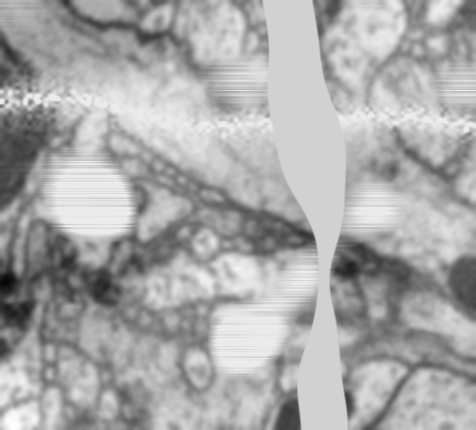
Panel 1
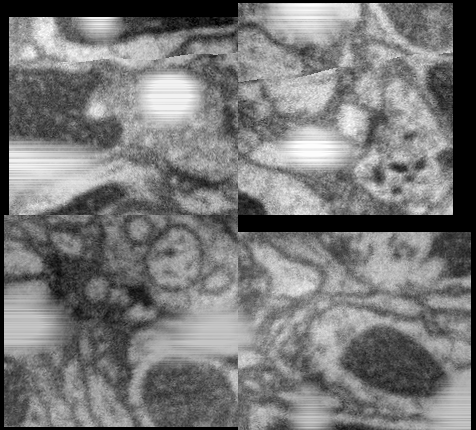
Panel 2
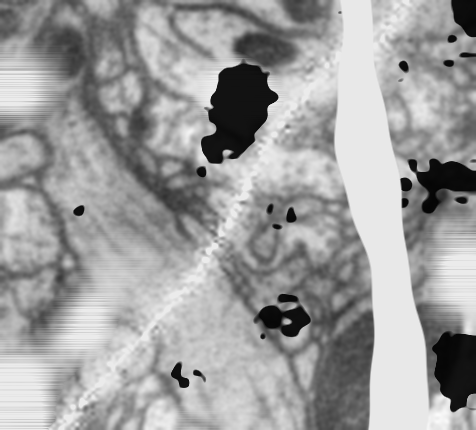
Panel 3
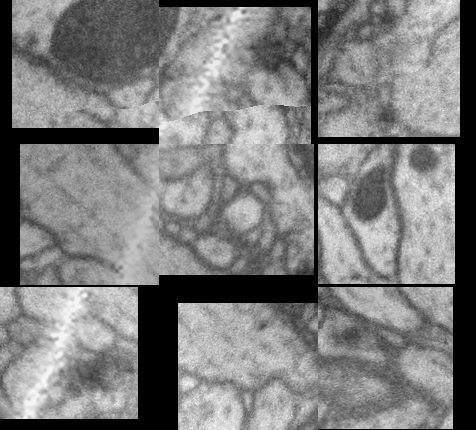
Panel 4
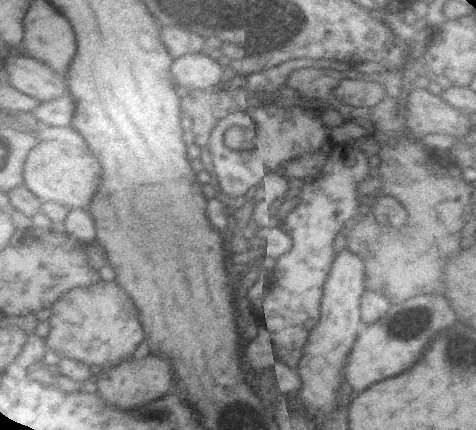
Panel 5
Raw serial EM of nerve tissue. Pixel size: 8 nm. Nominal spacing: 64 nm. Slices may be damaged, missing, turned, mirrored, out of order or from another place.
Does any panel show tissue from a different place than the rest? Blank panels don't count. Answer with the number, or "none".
2

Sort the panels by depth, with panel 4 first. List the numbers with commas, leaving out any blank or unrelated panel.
4, 3, 5, 1

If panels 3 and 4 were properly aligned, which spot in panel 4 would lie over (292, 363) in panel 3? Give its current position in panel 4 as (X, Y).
(102, 120)

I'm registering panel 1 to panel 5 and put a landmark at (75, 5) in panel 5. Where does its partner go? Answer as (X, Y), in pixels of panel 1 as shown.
(55, 12)

